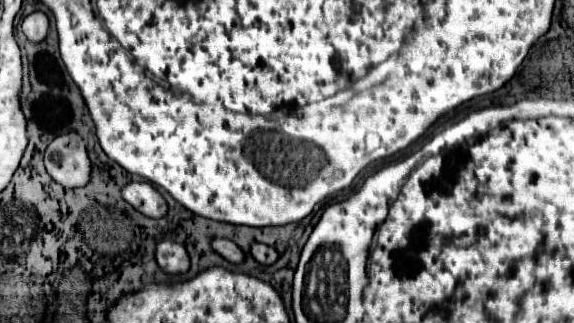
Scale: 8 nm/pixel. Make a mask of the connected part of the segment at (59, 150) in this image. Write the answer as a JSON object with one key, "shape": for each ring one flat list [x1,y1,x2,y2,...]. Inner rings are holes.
{"shape":[[77,134,55,138,45,150,45,168,63,188,77,188,89,182,91,162,83,140]]}

